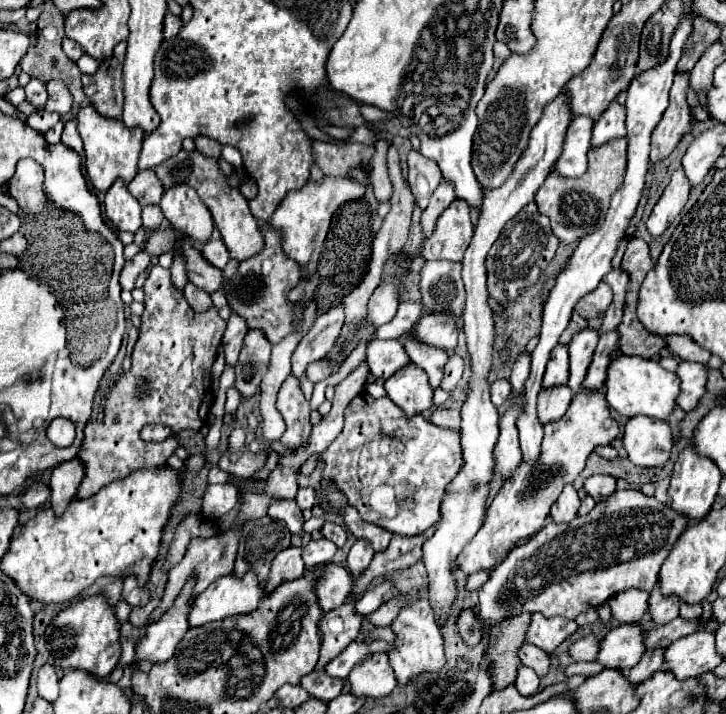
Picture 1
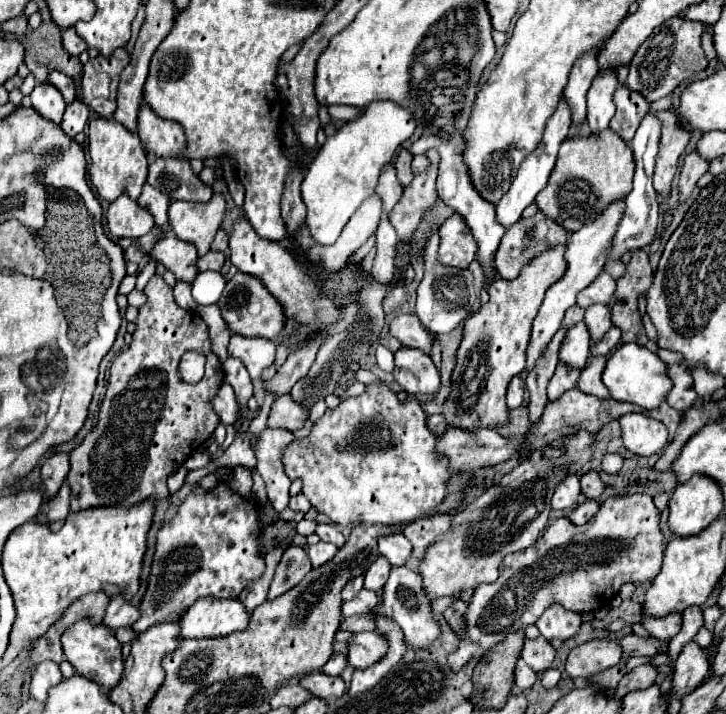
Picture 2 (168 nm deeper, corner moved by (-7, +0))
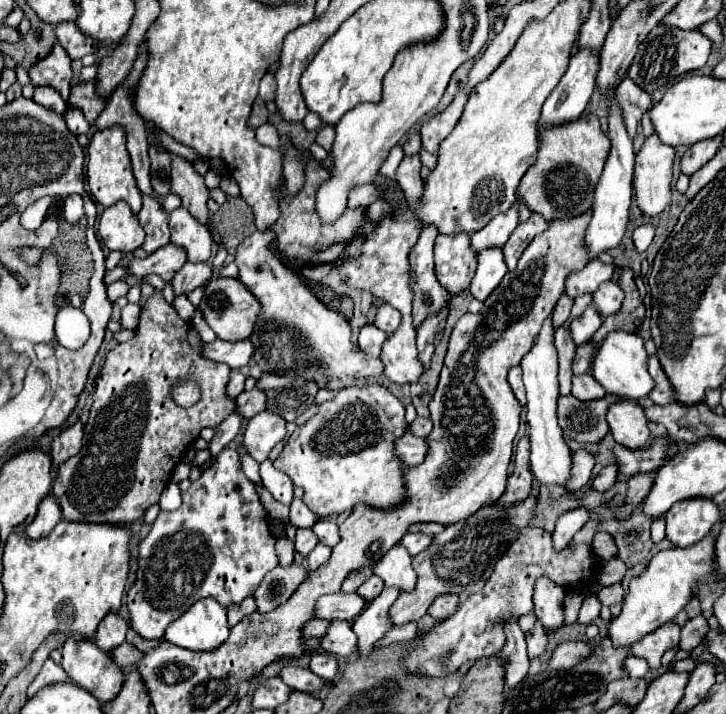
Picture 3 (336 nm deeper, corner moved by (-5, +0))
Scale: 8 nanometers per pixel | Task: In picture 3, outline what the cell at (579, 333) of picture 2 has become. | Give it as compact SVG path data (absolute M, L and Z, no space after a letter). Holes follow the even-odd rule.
M588 307L588 309L582 313L582 317L574 319L574 321L570 323L570 335L572 335L572 339L574 339L574 345L580 347L580 345L588 343L588 341L592 339L592 335L598 331L600 323L602 323L602 317L596 313L594 307Z

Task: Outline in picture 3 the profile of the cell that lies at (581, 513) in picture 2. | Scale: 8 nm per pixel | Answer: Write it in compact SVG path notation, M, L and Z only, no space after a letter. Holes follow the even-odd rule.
M576 507L576 509L568 509L564 511L558 521L556 521L556 529L554 529L554 535L552 535L552 541L554 541L554 547L556 549L564 549L570 539L574 537L574 533L580 531L580 527L588 521L588 511L584 507Z

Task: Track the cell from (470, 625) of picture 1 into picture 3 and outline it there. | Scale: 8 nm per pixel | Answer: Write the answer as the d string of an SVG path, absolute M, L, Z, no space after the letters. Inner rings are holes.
M440 595L428 609L428 613L438 619L444 621L446 617L450 617L454 611L458 609L458 597L456 595Z

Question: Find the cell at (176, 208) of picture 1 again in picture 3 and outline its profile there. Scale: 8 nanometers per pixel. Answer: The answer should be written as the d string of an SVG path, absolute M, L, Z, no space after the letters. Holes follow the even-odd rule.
M178 207L170 213L170 231L172 231L172 243L186 249L188 261L200 263L210 259L212 253L210 229L208 225L192 217L184 207Z

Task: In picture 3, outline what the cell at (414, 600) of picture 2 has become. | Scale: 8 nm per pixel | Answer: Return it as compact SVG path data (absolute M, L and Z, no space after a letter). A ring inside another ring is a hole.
M394 545L374 567L386 587L398 587L402 593L416 587L416 573L410 565L410 555L402 545Z

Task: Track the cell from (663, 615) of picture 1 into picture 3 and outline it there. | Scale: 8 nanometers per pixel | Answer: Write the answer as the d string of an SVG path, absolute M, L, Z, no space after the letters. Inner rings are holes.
M670 621L664 623L662 627L658 627L656 631L644 635L640 641L636 641L632 645L632 655L636 657L644 657L650 665L650 669L658 669L660 667L660 659L668 649L676 649L680 643L680 627Z

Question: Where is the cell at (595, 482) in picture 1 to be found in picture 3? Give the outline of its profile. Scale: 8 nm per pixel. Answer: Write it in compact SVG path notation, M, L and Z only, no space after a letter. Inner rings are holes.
M580 449L580 451L576 451L572 455L572 461L574 461L574 465L572 465L572 477L568 479L566 489L572 491L572 493L576 493L582 487L586 487L586 483L590 481L592 469L594 469L594 457L588 451Z

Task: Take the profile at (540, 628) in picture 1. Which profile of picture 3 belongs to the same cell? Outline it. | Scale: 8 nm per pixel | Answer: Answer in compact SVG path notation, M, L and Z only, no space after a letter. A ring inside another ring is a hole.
M542 577L534 589L534 615L546 629L560 629L564 625L564 589Z

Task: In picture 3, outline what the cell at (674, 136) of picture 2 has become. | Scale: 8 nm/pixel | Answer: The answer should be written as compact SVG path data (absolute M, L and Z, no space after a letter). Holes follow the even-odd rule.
M652 133L640 153L634 167L636 201L642 213L658 215L672 203L672 165L676 149L660 143Z

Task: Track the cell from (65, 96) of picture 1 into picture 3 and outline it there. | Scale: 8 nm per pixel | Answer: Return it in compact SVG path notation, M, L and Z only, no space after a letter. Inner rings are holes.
M54 45L54 49L50 51L48 57L44 57L34 67L30 67L28 75L30 75L34 87L50 85L50 87L58 89L58 93L62 95L64 101L68 101L72 69L70 69L70 57L60 45Z

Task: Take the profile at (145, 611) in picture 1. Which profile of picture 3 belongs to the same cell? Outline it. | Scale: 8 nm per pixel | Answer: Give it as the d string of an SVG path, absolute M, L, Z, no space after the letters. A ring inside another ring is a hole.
M224 449L216 461L202 471L202 477L182 493L182 505L176 511L160 511L152 531L140 543L138 551L138 579L128 591L130 627L144 639L162 639L164 629L184 615L198 599L214 597L224 607L240 603L252 595L264 575L278 565L274 553L276 539L270 535L266 511L256 493L256 485L244 475L240 455L236 449Z

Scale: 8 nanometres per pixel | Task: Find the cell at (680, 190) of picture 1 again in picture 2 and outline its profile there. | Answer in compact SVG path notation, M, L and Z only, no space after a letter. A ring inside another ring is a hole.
M694 149L686 155L684 167L680 173L680 197L688 199L696 187L696 181L708 171L708 161Z

